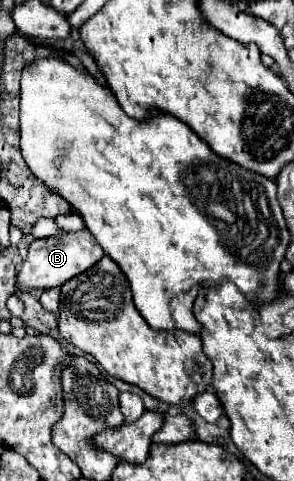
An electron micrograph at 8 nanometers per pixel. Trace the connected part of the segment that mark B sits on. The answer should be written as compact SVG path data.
M87 229L81 231L63 231L59 237L45 237L35 239L29 245L27 259L23 261L23 269L17 275L17 287L25 289L49 289L49 287L61 287L69 277L75 277L77 273L83 273L99 257L103 257L103 249L93 241L93 235Z

